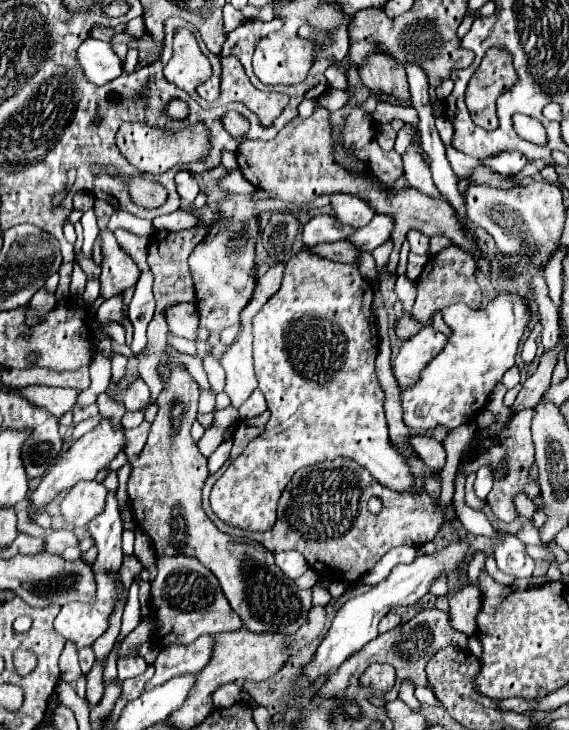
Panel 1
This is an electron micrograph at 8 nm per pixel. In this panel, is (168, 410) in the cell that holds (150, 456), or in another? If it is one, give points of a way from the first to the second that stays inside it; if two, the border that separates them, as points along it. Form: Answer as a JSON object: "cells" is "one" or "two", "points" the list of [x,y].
{"cells":"one","points":[[157,457]]}

